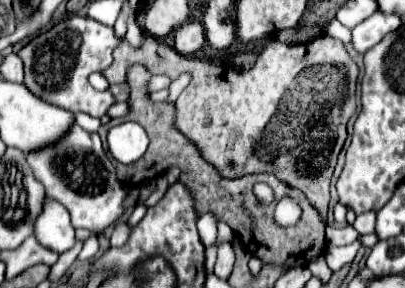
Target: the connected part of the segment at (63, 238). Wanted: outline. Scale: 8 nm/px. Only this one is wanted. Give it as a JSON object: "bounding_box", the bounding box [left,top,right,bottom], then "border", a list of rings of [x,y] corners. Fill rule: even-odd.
{"bounding_box":[32,196,76,254],"border":[[[48,196],[44,198],[42,210],[32,224],[32,230],[34,230],[34,238],[42,246],[58,254],[70,250],[76,242],[74,228],[70,224],[70,214],[62,204],[58,204],[56,200],[50,200]]]}

